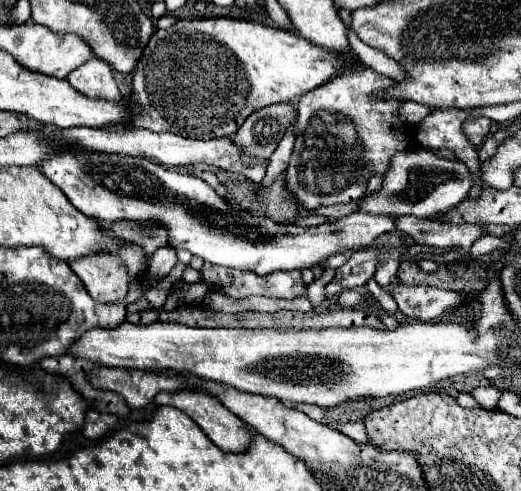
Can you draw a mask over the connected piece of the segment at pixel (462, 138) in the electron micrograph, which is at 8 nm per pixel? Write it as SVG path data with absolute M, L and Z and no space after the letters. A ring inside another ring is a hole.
M432 110L420 124L416 132L416 140L424 148L432 150L450 150L456 154L464 164L468 164L470 172L474 174L474 184L469 192L470 199L477 199L481 194L480 184L480 160L478 160L478 148L472 146L472 142L466 140L466 134L462 132L462 122L468 116L482 116L482 110Z

